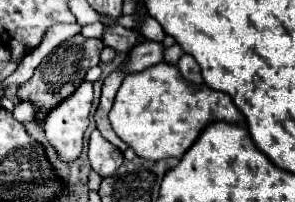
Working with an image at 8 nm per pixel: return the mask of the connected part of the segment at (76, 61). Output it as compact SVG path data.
M81 34L77 36L71 36L69 40L65 40L63 44L59 44L45 60L43 64L37 66L33 78L25 84L19 86L17 90L17 98L21 102L31 102L37 106L37 124L43 126L43 120L45 116L55 108L59 106L63 100L67 100L77 88L81 82L85 82L85 74L91 66L97 66L99 64L99 54L103 50L103 42L101 40L95 40L95 38L85 38Z

